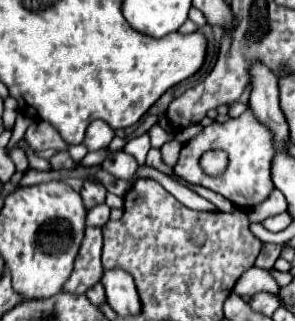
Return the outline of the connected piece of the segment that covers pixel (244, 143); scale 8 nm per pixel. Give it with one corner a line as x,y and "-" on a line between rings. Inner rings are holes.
246,110
242,116
238,116
234,120
228,120
224,124
206,126
194,140
184,144
184,148
180,152
180,160
174,166
174,172
188,182
202,184
202,186
226,196
238,208
254,208
256,204
264,202
274,188
274,184
270,180
272,158
274,158
274,144
272,144
270,130
264,124
260,124
250,110
-
206,150
228,152
230,164
228,164
228,170
222,176
208,176
208,174
202,172
198,160

